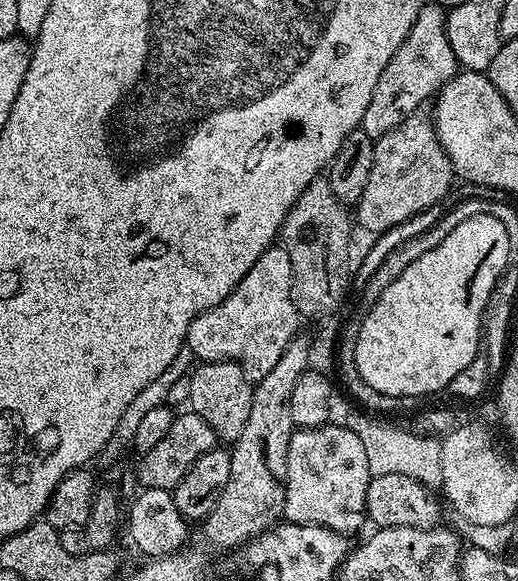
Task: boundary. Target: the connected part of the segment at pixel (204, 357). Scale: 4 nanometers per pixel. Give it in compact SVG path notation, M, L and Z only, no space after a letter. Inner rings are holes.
M272 246L253 262L249 274L237 282L237 286L217 306L213 306L208 312L202 312L193 322L187 331L186 351L192 352L199 362L217 362L218 360L231 360L247 376L248 380L254 382L265 378L273 366L277 366L277 358L285 354L289 342L296 339L301 317L295 309L295 303L291 297L291 263L289 254L282 246Z

